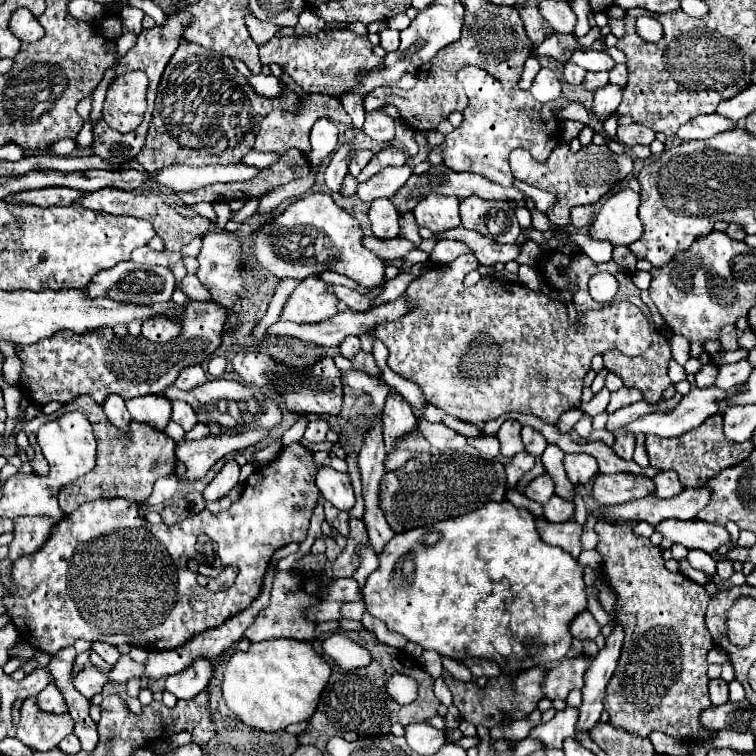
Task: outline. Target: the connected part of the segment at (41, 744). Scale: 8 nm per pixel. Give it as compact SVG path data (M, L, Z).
M35 697L25 699L21 707L21 721L17 723L15 737L33 751L51 751L59 741L73 733L71 715L43 713L35 705Z

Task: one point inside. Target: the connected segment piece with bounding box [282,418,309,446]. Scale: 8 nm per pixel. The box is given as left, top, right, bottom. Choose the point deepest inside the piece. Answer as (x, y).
(295, 433)

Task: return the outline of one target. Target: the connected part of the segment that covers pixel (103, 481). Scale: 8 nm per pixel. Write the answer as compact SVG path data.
M89 395L77 397L67 411L83 411L87 419L91 421L95 439L97 439L97 465L91 473L79 477L79 481L73 481L71 485L65 485L59 489L59 505L63 513L71 513L81 503L95 501L95 499L123 497L135 503L143 503L149 499L153 483L159 477L167 477L173 473L175 441L167 437L165 433L134 420L129 423L129 431L123 433L115 425L109 423L109 419L103 413L103 407Z

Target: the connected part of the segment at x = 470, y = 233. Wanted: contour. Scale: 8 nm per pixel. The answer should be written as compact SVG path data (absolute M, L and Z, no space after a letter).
M455 227L455 229L447 229L441 233L435 233L439 239L457 239L463 241L471 253L479 259L481 265L495 265L495 263L507 263L507 261L515 261L521 253L521 245L511 243L511 245L501 245L497 241L491 241L489 237L483 237L481 233L473 231L473 229L465 229L465 227Z

